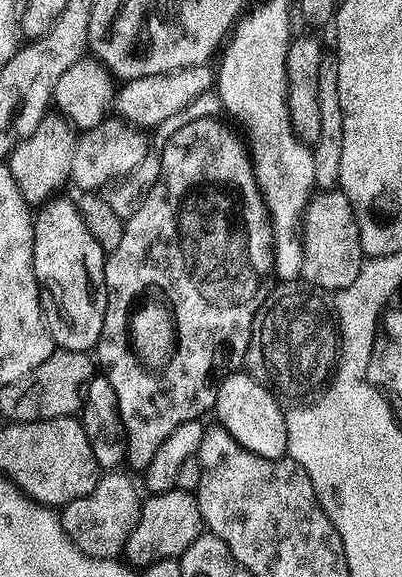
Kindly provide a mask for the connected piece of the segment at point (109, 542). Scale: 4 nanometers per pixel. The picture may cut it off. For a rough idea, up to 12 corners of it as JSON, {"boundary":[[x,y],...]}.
{"boundary":[[129,474],[61,508],[66,536],[97,559],[121,556],[143,496]]}

